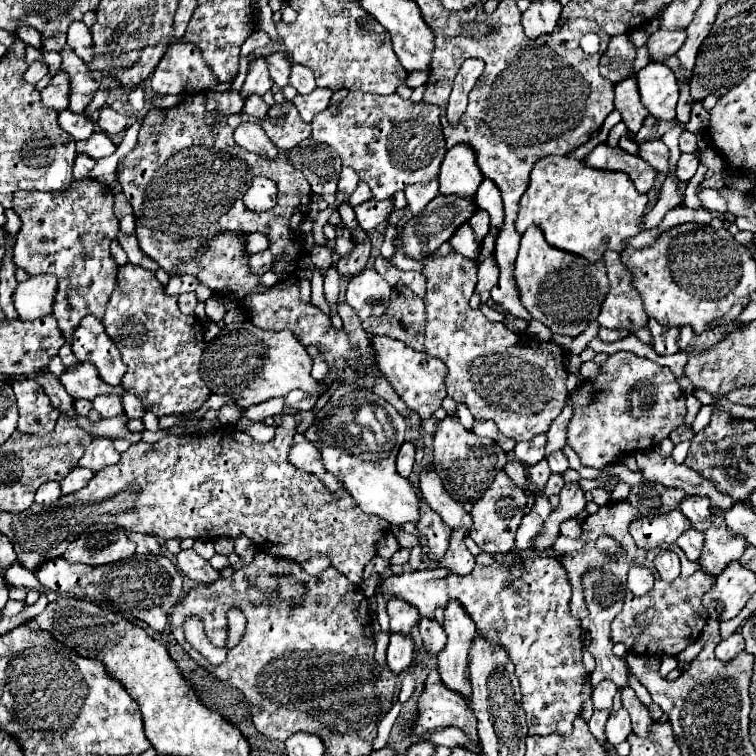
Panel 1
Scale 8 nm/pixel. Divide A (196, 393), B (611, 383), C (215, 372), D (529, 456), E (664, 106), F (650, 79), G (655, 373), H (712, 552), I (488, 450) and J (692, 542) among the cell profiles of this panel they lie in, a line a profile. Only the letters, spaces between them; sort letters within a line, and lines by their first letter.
A
B G
C
D
E F
H
I
J

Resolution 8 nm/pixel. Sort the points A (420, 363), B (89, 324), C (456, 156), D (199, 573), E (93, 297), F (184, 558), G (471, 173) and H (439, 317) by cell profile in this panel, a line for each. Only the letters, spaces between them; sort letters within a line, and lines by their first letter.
A
B
C G
D F
E
H

